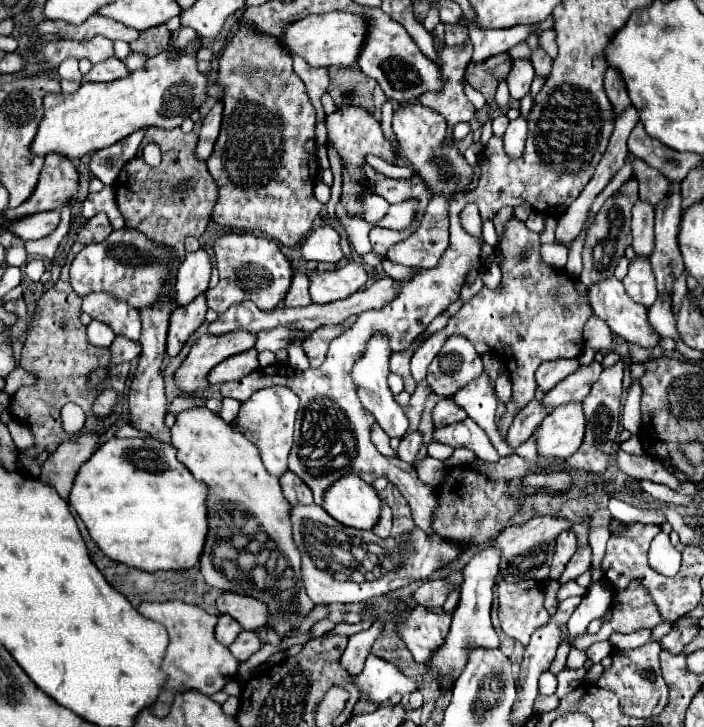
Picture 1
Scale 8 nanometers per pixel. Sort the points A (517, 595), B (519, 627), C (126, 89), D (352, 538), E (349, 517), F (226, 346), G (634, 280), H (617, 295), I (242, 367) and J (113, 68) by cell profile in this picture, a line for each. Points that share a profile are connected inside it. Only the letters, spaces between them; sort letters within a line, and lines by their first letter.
A B
C
D
E
F
G
H
I
J

